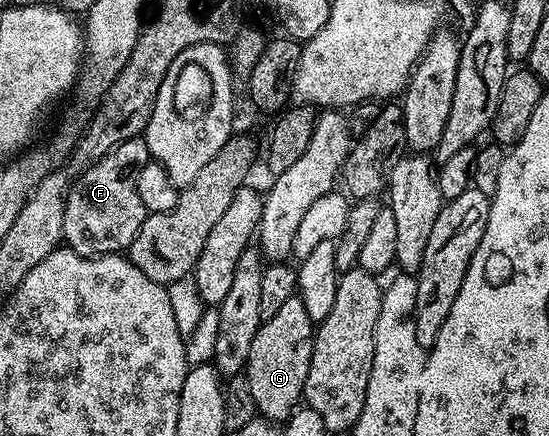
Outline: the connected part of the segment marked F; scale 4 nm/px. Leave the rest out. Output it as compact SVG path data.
M144 138L128 139L72 180L63 213L63 243L68 250L92 257L129 248L147 214L143 201L139 201L137 171L149 162Z

